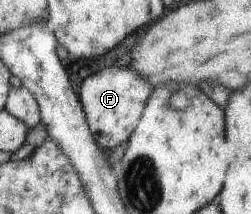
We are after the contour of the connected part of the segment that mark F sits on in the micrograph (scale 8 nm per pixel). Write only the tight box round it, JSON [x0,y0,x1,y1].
[79,65,151,150]

